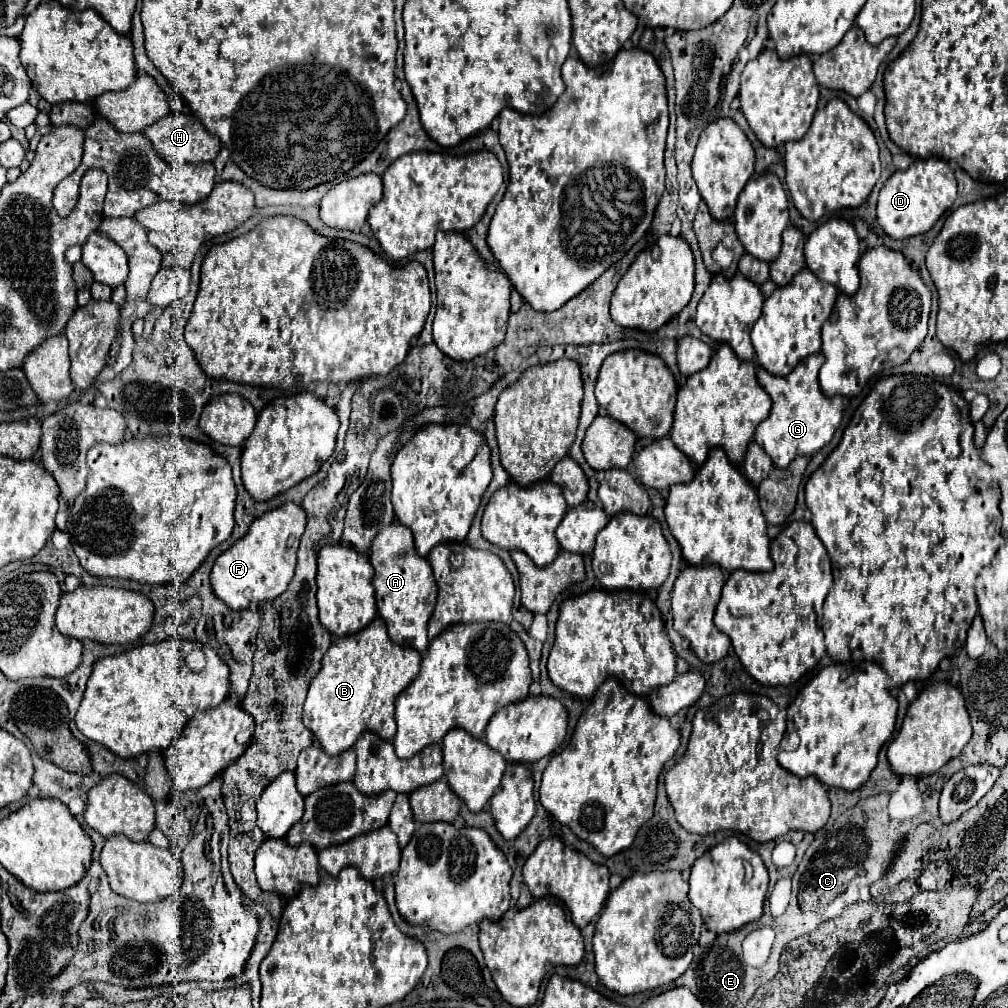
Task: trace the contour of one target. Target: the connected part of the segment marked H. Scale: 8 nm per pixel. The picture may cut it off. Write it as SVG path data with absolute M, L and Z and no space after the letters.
M169 113L163 119L149 125L143 133L153 141L153 147L169 165L213 161L221 149L219 137L213 137L211 133L207 133L203 125L197 121L197 117L187 115L187 113Z

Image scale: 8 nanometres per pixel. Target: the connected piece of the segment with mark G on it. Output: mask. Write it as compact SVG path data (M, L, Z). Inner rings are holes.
M813 353L805 357L805 361L801 361L787 377L771 375L763 367L757 369L757 379L761 387L773 399L773 409L769 417L757 427L755 441L765 449L773 465L779 469L785 469L797 455L811 457L813 453L823 449L831 441L833 433L841 423L843 397L825 397L825 393L821 393L819 389L817 375L823 363L825 363L823 353Z

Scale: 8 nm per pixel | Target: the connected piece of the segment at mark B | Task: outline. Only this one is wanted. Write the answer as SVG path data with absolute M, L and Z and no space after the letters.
M375 617L355 635L335 639L323 657L321 671L311 681L305 705L303 725L313 731L329 755L343 753L357 737L369 729L381 739L395 737L395 699L419 673L421 653L399 647L387 637L385 621Z

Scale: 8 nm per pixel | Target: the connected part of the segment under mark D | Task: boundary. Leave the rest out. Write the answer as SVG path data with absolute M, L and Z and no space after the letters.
M915 159L909 169L895 171L879 191L877 221L893 239L907 239L927 233L937 219L953 205L957 197L957 181L945 159Z

